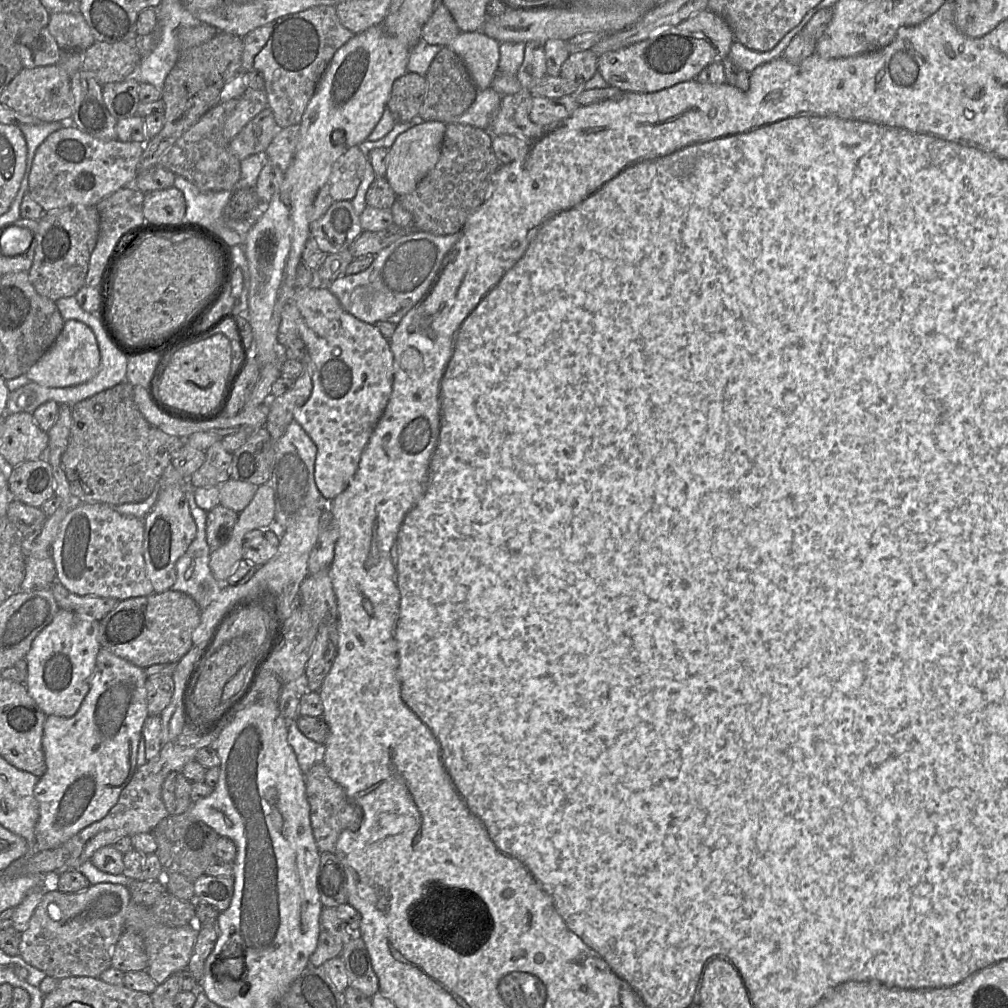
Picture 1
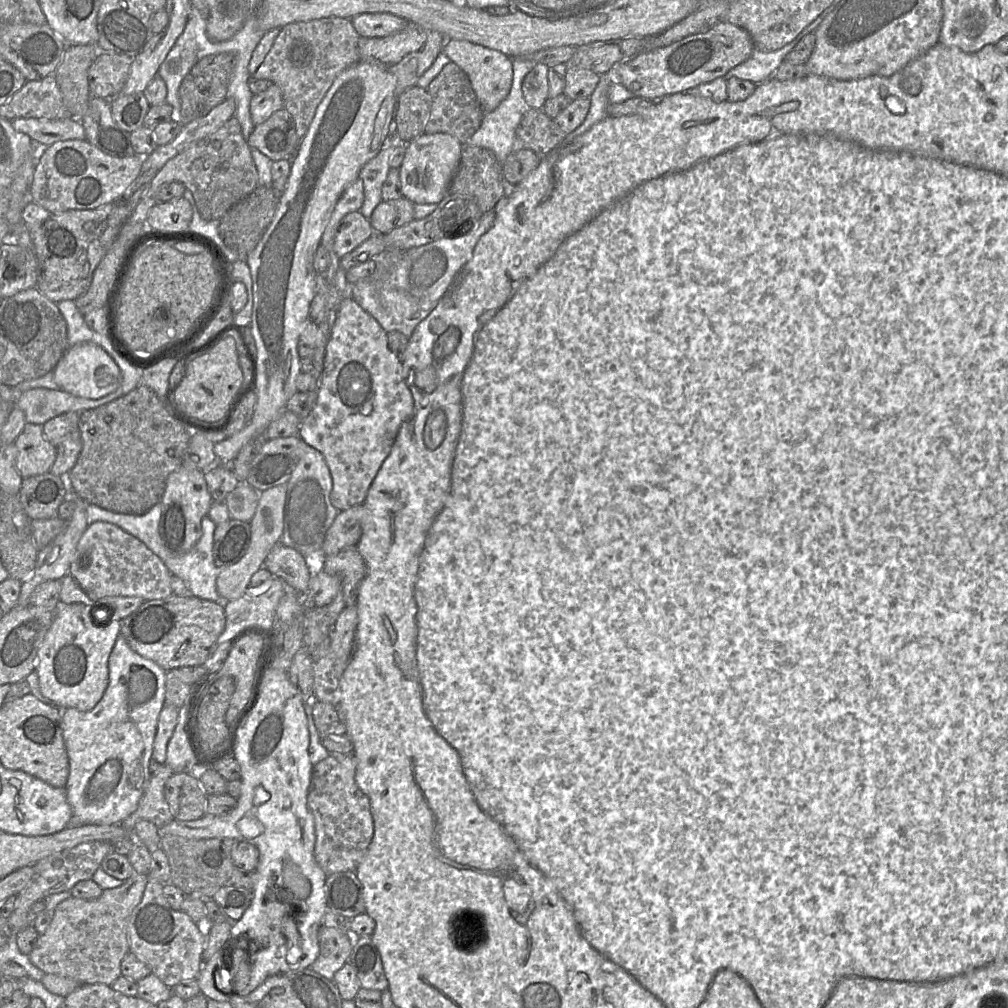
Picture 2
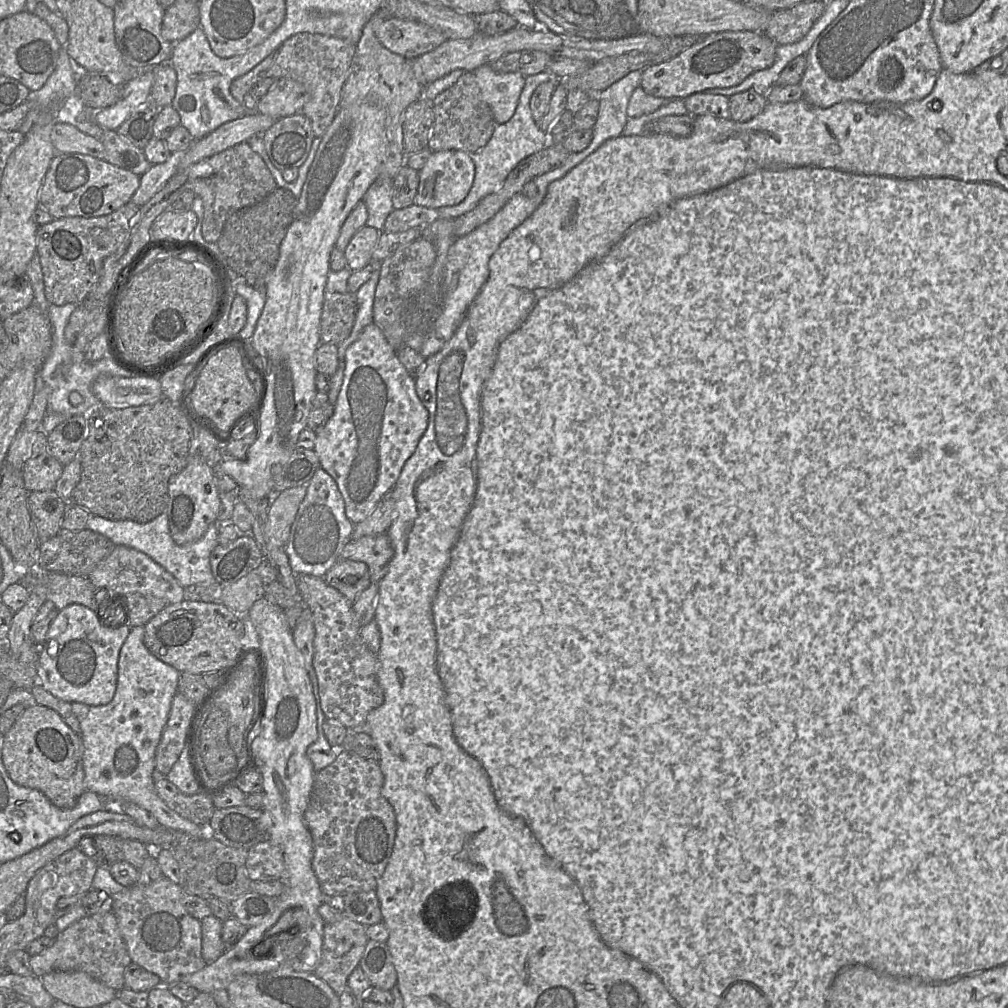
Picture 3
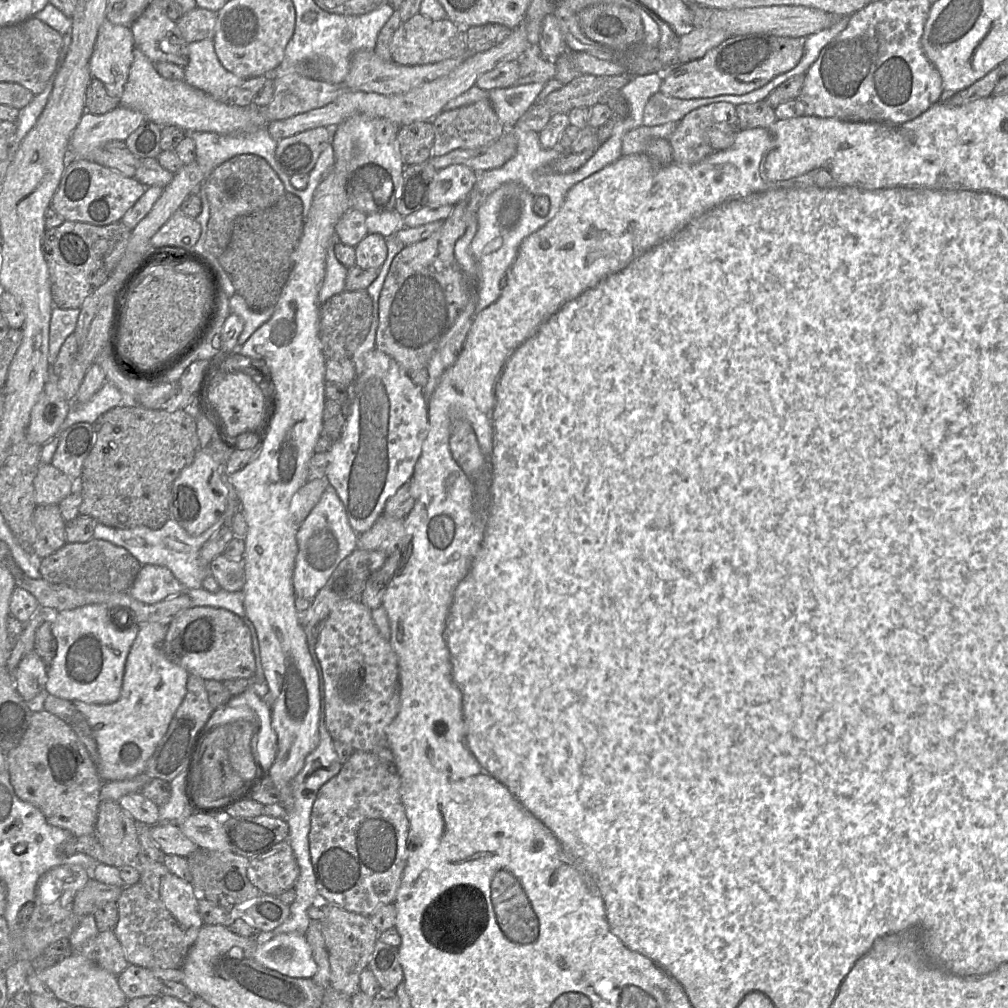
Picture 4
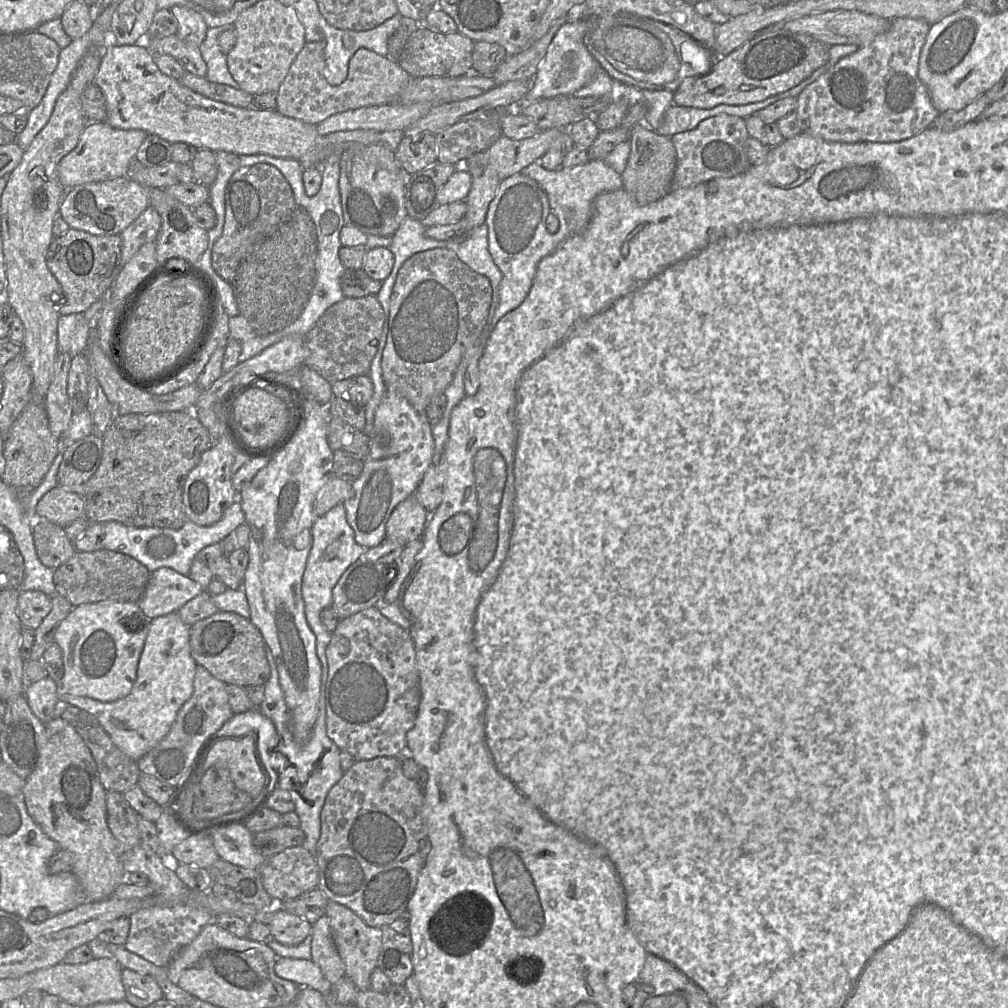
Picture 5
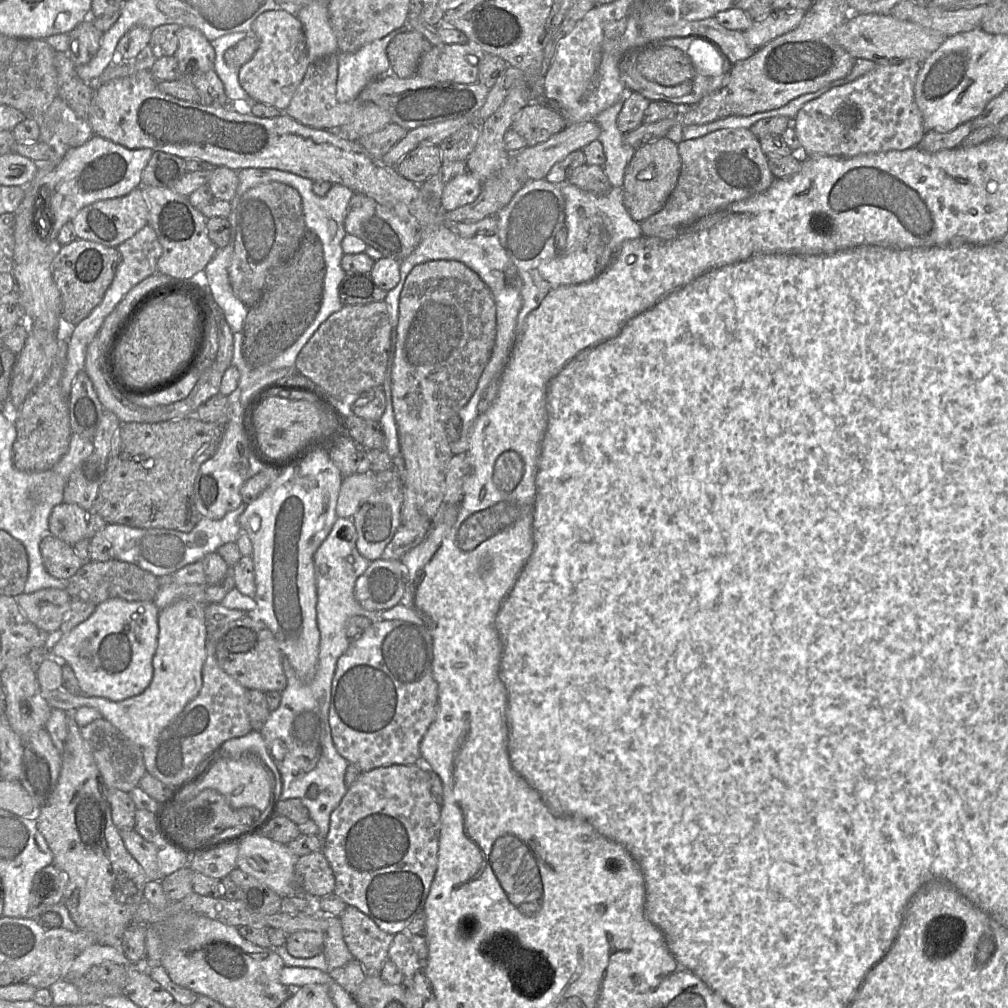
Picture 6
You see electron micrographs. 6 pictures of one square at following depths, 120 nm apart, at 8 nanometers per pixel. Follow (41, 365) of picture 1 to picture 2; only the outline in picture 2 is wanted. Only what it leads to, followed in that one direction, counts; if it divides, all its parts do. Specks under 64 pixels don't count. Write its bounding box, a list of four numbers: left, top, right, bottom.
[53,342,122,399]

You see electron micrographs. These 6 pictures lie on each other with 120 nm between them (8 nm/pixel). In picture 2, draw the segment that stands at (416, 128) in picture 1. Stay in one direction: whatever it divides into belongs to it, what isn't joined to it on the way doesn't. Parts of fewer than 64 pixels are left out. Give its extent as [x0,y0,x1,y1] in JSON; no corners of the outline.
[399,133,462,204]

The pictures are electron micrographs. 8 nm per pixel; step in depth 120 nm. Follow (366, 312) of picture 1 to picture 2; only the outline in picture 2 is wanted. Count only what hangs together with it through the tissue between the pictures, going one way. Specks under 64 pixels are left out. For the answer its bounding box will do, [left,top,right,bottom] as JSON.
[351,209,495,338]

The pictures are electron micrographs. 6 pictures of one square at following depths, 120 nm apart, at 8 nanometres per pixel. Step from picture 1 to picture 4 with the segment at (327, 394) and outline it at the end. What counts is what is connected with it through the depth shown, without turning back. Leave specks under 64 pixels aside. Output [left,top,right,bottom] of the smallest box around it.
[325,348,429,535]

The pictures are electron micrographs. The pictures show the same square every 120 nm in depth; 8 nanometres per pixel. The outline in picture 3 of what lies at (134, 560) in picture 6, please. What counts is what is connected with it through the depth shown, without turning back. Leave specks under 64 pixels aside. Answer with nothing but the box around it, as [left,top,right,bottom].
[86,512,219,588]

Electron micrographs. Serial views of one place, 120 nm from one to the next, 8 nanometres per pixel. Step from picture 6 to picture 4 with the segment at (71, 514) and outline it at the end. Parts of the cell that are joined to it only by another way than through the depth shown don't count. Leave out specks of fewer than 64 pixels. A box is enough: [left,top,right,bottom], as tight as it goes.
[33,462,76,506]

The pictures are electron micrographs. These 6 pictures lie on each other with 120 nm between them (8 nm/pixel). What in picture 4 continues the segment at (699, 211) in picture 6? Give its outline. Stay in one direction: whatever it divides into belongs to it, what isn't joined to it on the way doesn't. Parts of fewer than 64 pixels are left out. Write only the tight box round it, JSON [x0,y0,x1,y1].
[668,102,738,165]

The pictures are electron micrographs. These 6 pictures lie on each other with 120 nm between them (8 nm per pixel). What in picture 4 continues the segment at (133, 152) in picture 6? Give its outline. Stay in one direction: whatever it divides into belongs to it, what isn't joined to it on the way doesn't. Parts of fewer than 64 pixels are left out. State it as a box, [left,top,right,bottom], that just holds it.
[68,105,145,160]

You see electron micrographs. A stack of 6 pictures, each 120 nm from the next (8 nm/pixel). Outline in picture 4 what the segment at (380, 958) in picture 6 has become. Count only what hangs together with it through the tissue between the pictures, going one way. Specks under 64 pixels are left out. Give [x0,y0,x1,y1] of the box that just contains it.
[321,903,380,998]

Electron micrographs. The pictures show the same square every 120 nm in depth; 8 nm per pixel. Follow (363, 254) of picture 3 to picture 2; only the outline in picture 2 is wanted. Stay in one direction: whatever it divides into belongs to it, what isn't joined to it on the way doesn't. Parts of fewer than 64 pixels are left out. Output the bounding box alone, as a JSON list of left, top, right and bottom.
[334,211,373,258]

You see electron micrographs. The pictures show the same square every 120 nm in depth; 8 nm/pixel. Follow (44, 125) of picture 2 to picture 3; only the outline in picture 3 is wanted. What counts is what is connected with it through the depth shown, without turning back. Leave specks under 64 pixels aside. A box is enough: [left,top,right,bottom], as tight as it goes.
[50,121,106,160]

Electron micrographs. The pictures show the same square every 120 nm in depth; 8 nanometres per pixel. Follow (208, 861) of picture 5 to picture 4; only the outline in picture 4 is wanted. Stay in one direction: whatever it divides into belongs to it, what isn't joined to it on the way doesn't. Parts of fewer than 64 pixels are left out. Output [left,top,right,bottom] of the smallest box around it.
[150,824,199,858]

